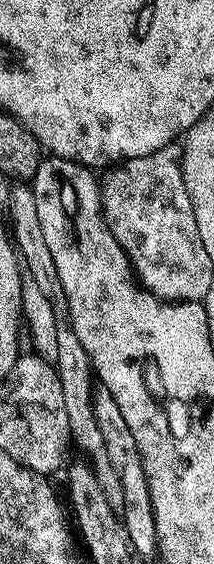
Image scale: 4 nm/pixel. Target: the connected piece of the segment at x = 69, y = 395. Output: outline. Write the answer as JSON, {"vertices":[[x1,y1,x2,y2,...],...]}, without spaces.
{"vertices":[[45,253,30,255,34,257,25,258,24,269,28,274,29,280,40,287,41,294,51,303,52,314,55,315,57,352,56,368,60,381,60,388,63,391,64,410,67,411,67,423,72,433,78,436,78,445,84,449,87,454,90,465,93,466,96,480,100,485,101,491,108,499,108,504,112,511,121,514,124,507,124,491,120,488,120,475,112,467,112,459,108,459,108,447,104,445,104,435,100,431,100,423,96,421,96,411,94,402,94,385,96,389,96,378,94,371,90,367,90,356,88,351,80,344,80,339,76,339,76,331,72,331,70,322,70,312,68,311,68,299,60,287,60,275,56,275,56,262]]}

